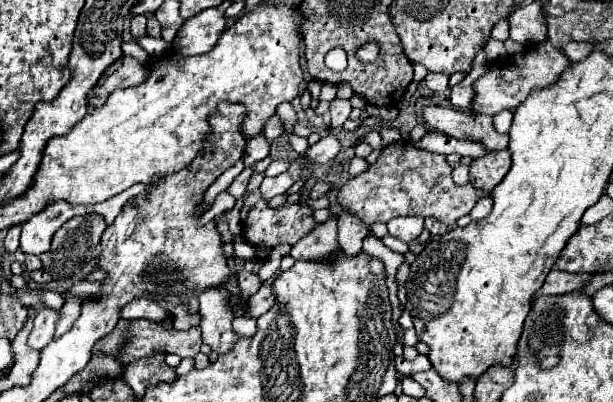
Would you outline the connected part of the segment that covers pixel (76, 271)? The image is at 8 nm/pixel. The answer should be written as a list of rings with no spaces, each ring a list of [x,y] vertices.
[[[82,215],[68,219],[52,237],[52,247],[48,253],[44,253],[40,259],[44,263],[44,271],[48,271],[54,279],[66,279],[66,277],[84,277],[88,275],[96,265],[96,247],[100,243],[102,229],[106,229],[106,221],[102,215]]]

